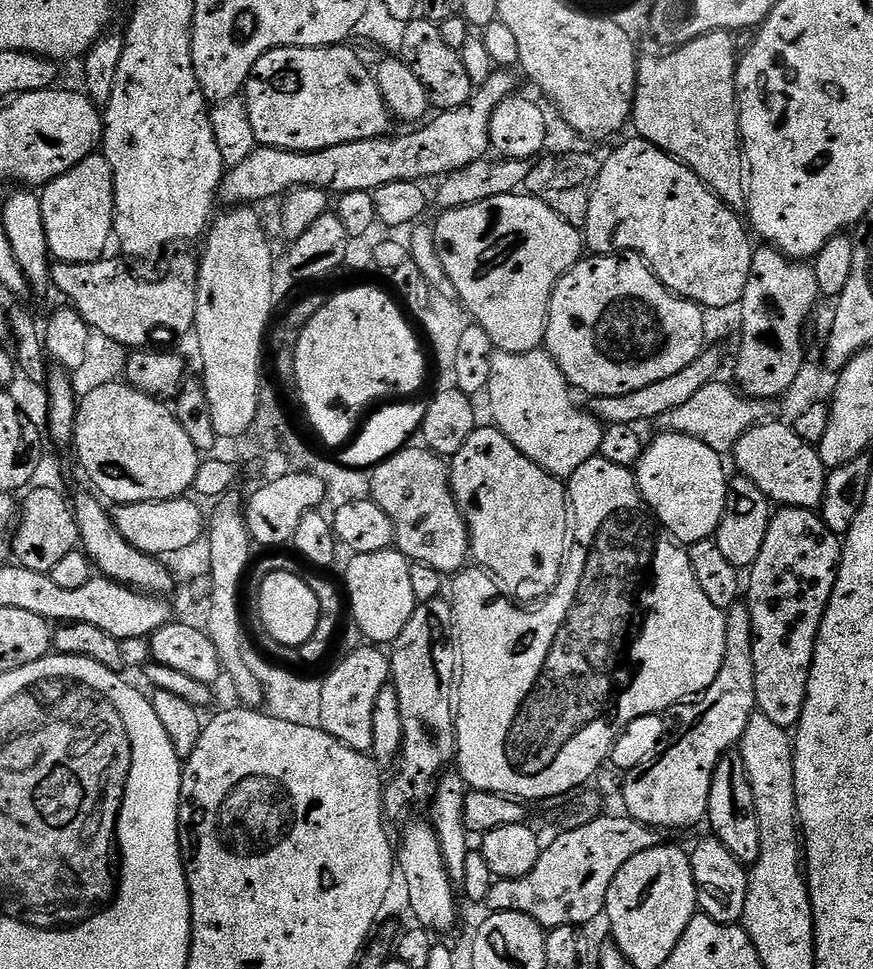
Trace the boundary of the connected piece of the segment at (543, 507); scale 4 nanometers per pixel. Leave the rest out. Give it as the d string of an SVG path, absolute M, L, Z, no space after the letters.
M477 426L474 434L450 460L452 493L468 524L470 556L479 567L496 577L501 589L513 601L543 601L560 581L570 547L570 505L563 479L542 470L522 454L495 426Z

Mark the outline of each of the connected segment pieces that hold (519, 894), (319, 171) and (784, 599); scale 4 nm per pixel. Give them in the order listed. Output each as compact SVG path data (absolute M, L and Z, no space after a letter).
M601 814L589 824L568 828L541 851L530 874L522 878L493 879L486 901L489 913L517 912L532 916L545 930L562 926L588 926L596 915L605 911L608 891L622 866L634 854L661 847L661 833L655 828L633 820L627 814Z
M506 70L493 71L462 107L441 111L437 120L429 119L420 126L425 128L408 130L405 136L380 136L376 140L330 146L321 152L286 152L283 148L257 146L238 166L225 171L219 199L229 200L232 206L256 206L259 200L283 198L294 188L322 188L329 194L373 193L395 180L425 182L431 176L442 178L464 169L489 155L490 119L498 105L517 91L512 75Z
M784 506L773 515L766 530L766 542L762 542L762 551L758 553L758 558L746 576L746 603L750 610L754 646L756 707L759 715L770 718L774 726L785 730L795 729L800 722L802 706L806 702L814 646L822 618L826 614L826 606L830 602L830 594L834 590L841 551L841 537L835 536L824 525L823 515L811 508Z

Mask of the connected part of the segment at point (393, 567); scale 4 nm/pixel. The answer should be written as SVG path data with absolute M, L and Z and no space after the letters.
M392 548L378 554L355 554L351 559L343 584L347 603L348 600L352 603L351 619L361 627L365 641L376 646L391 646L402 630L406 630L406 622L410 622L418 603L410 583L412 564L403 552Z

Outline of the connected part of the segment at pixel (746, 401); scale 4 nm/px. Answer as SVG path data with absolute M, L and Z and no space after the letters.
M720 383L702 386L702 390L698 390L698 394L690 398L690 402L685 402L683 406L678 406L678 410L670 410L670 414L661 416L659 427L665 432L681 432L690 438L698 438L698 442L710 446L710 450L728 454L751 428L777 419L777 405L773 401L753 400L737 391L731 383Z

